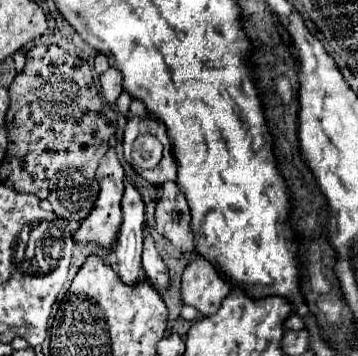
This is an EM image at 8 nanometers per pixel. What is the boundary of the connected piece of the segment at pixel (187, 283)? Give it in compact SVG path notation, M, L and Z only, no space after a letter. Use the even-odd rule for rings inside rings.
M196 256L182 274L182 300L198 308L204 316L214 314L220 302L230 294L232 284L218 268L202 256Z

